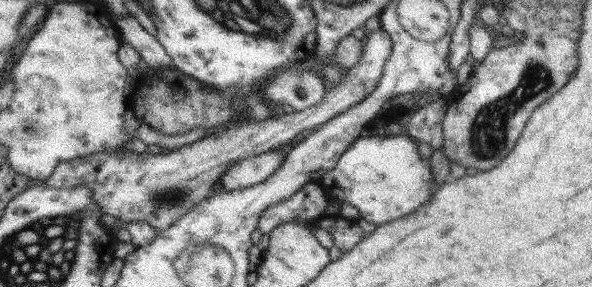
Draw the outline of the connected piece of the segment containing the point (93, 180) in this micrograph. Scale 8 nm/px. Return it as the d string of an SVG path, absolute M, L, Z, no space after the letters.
M380 28L367 31L363 43L359 62L353 69L344 71L342 82L329 90L321 103L311 108L292 113L279 112L274 117L264 120L265 122L257 123L255 120L245 119L221 129L217 134L213 132L213 136L209 138L205 136L193 144L180 146L177 150L166 150L161 154L101 151L74 158L63 164L59 163L51 176L45 180L45 184L57 188L79 185L87 187L92 192L91 200L98 205L103 214L115 216L120 222L145 221L161 232L199 203L208 200L214 189L218 188L218 181L229 167L250 156L257 156L284 145L288 147L289 142L295 140L295 137L304 130L318 128L344 110L366 100L375 90L375 86L379 85L383 67L392 51L392 42L389 34Z

